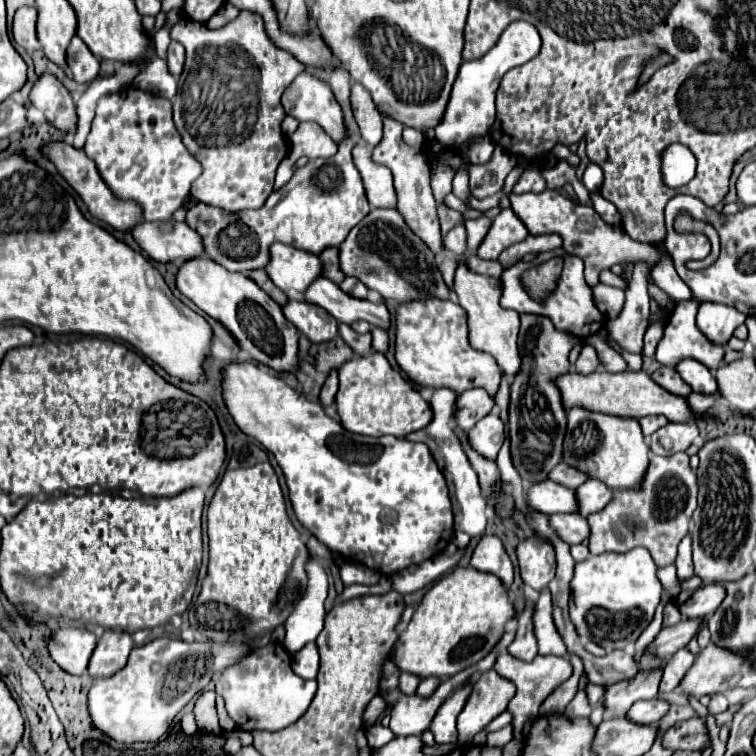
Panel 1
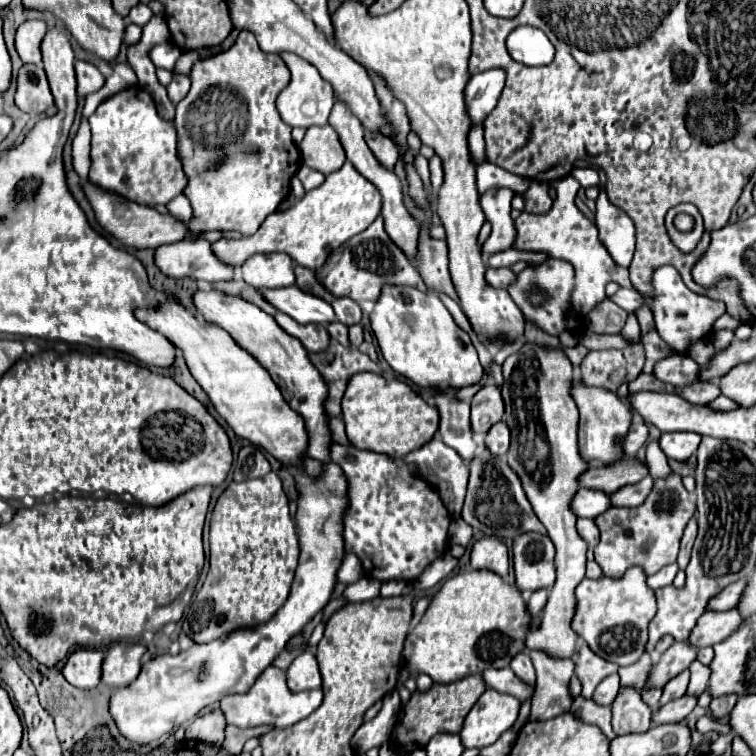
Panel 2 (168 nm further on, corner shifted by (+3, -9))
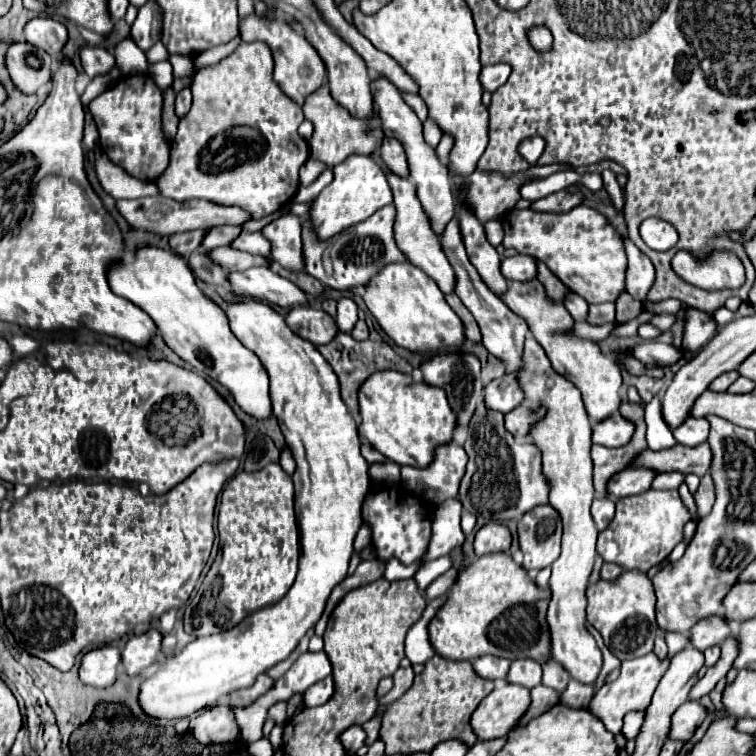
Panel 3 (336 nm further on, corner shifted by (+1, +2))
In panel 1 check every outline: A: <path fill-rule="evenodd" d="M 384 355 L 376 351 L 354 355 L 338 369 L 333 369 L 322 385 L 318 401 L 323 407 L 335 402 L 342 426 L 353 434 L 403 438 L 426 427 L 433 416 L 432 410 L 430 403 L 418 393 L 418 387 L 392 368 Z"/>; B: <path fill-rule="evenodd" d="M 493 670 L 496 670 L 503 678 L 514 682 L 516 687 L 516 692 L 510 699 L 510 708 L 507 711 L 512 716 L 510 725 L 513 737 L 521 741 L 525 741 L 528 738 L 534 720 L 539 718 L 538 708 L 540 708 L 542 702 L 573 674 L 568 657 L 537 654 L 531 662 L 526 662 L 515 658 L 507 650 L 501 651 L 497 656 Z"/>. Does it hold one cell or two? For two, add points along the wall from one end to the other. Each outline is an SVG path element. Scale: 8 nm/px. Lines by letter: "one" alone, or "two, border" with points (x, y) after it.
A: two, border (337, 369), (338, 386), (334, 395), (335, 401)
B: one

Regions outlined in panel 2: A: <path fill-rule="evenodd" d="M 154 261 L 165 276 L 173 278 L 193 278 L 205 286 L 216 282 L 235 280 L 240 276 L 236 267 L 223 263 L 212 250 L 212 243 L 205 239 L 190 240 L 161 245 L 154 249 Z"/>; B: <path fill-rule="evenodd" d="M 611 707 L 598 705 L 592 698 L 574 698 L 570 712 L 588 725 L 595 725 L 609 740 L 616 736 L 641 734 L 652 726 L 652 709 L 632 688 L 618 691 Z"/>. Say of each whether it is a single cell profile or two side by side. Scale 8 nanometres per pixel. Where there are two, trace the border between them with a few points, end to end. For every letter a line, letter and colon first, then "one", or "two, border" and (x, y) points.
A: one
B: two, border (611, 707), (611, 728), (616, 735)

